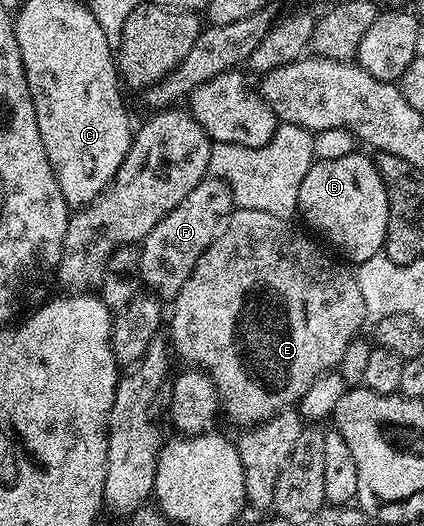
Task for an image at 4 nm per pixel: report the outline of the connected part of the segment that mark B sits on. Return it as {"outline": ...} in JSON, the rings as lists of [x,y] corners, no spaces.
{"outline":[[[361,154],[313,162],[311,169],[307,169],[307,177],[303,177],[303,185],[299,185],[297,206],[300,218],[305,218],[306,228],[321,231],[320,238],[330,248],[338,247],[357,265],[364,265],[369,258],[382,254],[389,216],[389,198],[383,177],[377,171],[376,162]]]}

